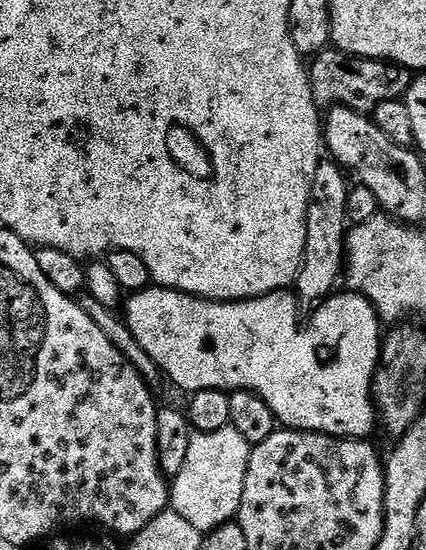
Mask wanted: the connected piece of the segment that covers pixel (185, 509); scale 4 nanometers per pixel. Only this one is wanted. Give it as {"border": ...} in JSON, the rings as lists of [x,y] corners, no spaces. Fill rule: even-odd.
{"border":[[[233,427],[210,432],[194,432],[191,446],[187,449],[187,458],[183,470],[171,480],[171,508],[179,514],[179,518],[187,518],[195,530],[203,534],[215,531],[219,526],[228,524],[241,511],[243,502],[243,482],[247,482],[247,462],[251,445],[239,430]]]}

